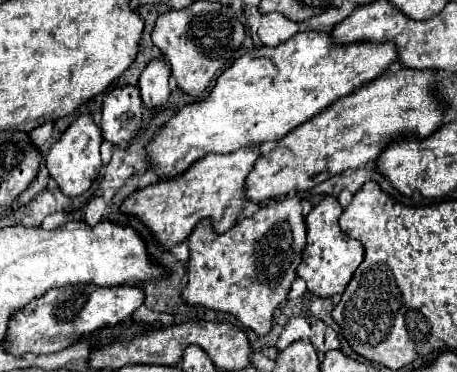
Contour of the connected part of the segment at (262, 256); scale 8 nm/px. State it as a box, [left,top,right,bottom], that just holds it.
[183,196,307,336]

